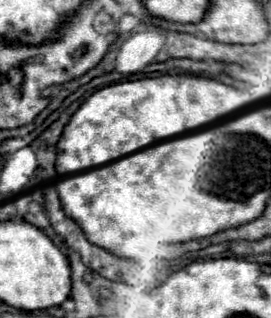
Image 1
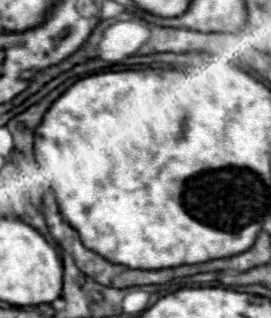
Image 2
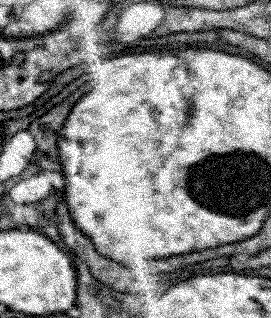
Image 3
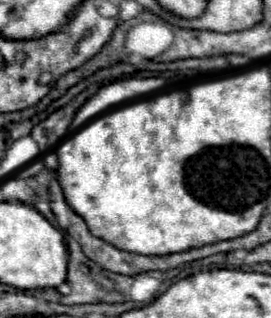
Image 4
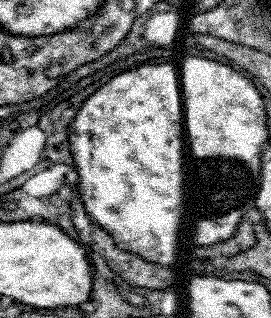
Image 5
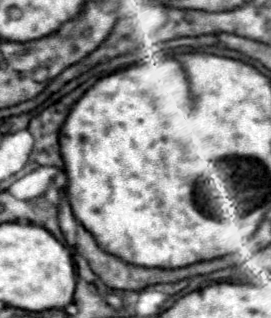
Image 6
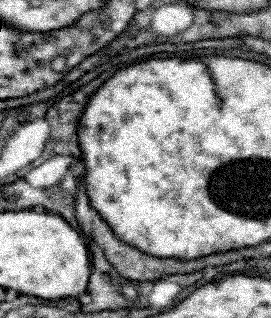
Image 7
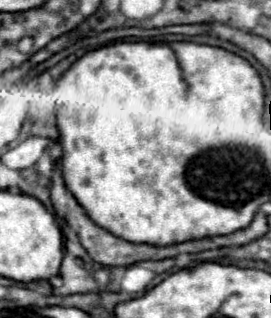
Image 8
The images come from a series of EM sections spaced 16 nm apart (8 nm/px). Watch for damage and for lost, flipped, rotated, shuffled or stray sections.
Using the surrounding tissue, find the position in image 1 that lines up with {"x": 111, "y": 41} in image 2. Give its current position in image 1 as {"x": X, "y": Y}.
{"x": 129, "y": 53}

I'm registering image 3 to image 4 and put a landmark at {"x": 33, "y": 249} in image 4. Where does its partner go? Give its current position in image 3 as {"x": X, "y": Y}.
{"x": 42, "y": 275}

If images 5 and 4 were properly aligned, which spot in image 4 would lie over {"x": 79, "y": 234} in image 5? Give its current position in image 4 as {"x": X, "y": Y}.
{"x": 56, "y": 218}

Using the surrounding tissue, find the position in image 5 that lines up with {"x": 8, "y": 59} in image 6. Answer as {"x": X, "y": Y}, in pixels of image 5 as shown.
{"x": 16, "y": 56}

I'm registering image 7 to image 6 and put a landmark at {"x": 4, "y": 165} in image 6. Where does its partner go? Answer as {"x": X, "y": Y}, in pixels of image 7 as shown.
{"x": 21, "y": 153}

